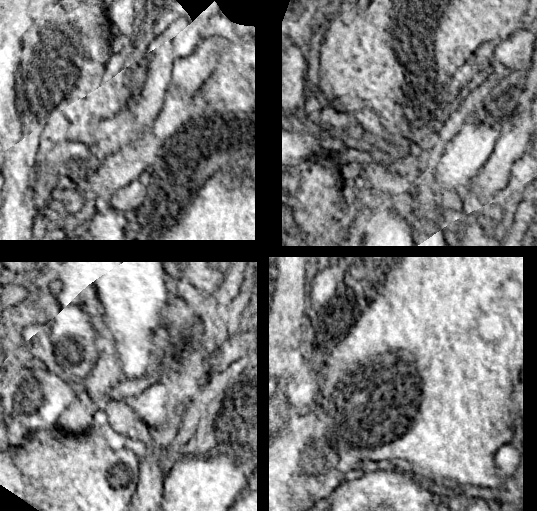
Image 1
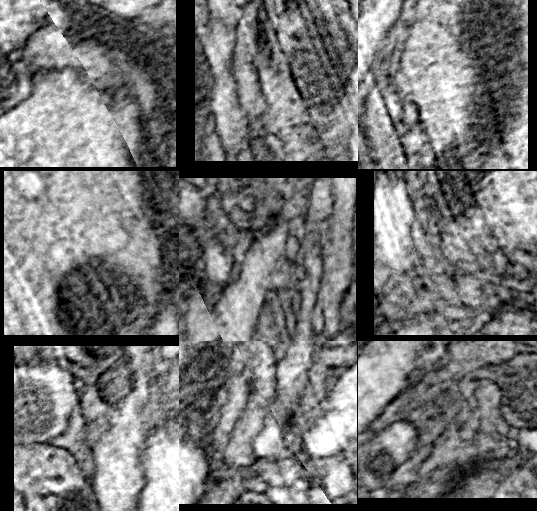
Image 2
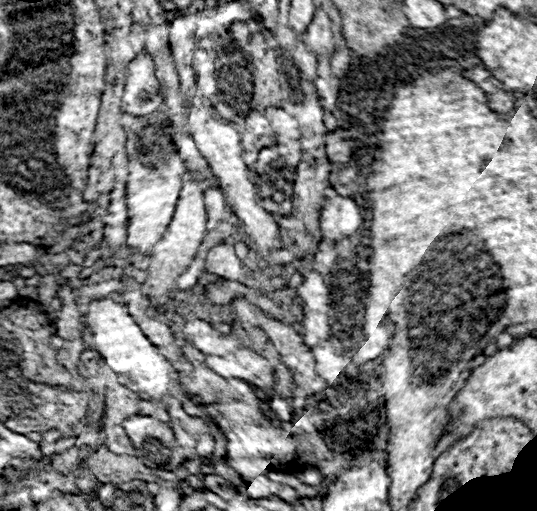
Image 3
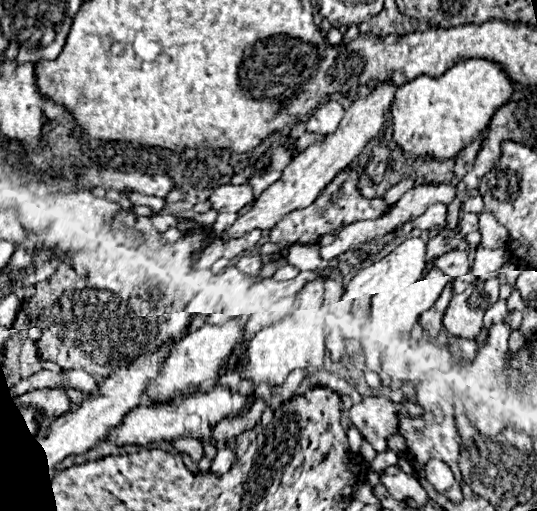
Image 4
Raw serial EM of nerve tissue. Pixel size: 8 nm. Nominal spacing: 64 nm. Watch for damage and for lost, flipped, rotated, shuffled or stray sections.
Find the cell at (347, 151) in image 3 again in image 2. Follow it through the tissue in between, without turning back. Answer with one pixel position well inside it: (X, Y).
(211, 151)

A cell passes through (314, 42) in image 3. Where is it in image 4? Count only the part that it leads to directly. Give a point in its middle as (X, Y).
(6, 223)

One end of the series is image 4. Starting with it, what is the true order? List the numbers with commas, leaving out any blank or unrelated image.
4, 2, 1, 3

